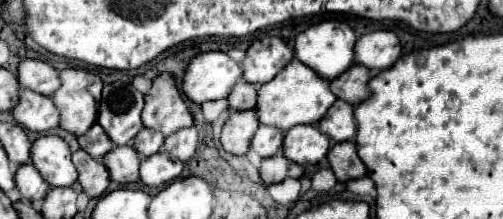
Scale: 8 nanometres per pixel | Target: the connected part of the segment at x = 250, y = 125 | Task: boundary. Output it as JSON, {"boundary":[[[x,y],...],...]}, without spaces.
{"boundary":[[[254,110],[232,112],[222,126],[220,134],[222,148],[236,156],[246,154],[250,148],[250,138],[254,136],[256,128],[258,128],[258,116],[254,114]]]}

